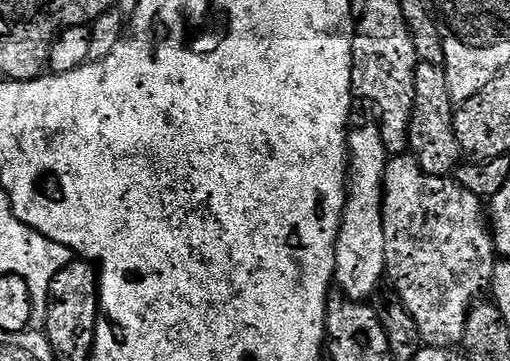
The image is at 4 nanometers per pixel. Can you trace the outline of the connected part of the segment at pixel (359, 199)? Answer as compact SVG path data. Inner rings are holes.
M353 130L350 135L350 194L348 205L344 209L344 222L339 243L336 244L336 274L334 283L341 292L353 297L355 300L364 301L376 291L384 269L388 264L387 239L384 232L384 174L390 160L390 154L384 147L379 134L363 135L362 132Z

